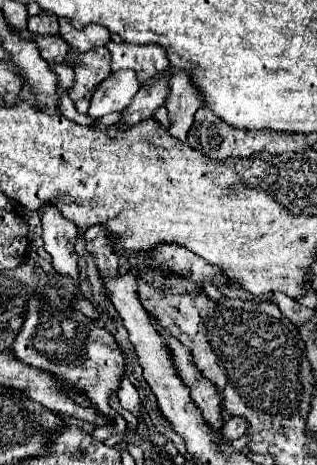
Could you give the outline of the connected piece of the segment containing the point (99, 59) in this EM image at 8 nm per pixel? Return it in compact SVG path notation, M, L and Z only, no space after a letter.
M97 47L95 51L87 51L87 55L71 51L71 59L75 63L75 79L67 93L73 101L79 101L111 73L111 55L105 47Z

